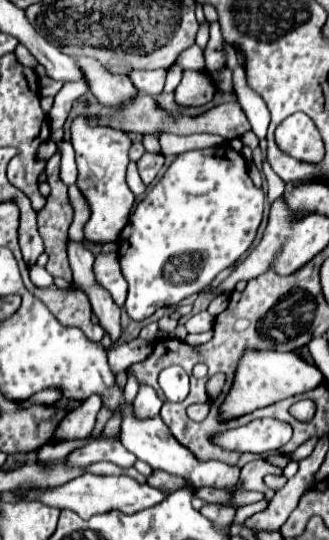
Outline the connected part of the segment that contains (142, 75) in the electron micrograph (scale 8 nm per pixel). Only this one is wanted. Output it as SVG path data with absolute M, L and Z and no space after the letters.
M135 69L129 73L129 77L131 77L131 83L135 85L135 89L141 93L147 93L147 95L161 93L163 85L165 85L165 69L153 69L153 71Z

